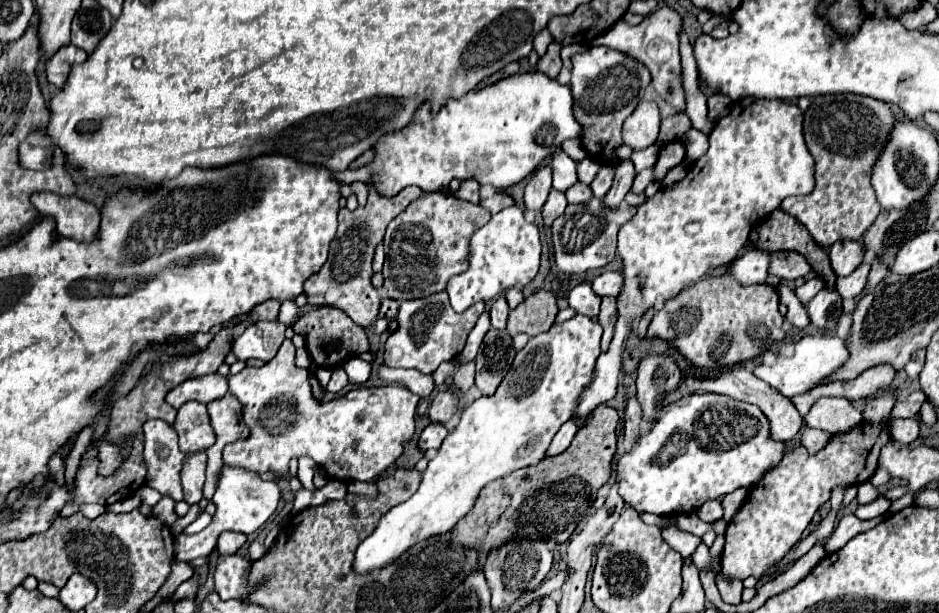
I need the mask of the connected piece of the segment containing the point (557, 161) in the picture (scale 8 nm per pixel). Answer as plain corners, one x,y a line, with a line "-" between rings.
558,152
552,158
552,170
554,170
554,188
560,192
566,192
570,186
574,186
578,182
578,174
576,174
576,162
564,154

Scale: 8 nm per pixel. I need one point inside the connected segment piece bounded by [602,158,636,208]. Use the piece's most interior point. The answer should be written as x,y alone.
624,174

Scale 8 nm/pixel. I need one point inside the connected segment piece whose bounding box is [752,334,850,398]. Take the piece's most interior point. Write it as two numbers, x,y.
816,357

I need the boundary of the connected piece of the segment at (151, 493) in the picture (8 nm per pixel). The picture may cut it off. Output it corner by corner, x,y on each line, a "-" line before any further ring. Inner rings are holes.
142,486
138,492
140,492
140,498
142,498
142,504
154,506
160,500
160,492
154,490
154,488
150,488
150,486

